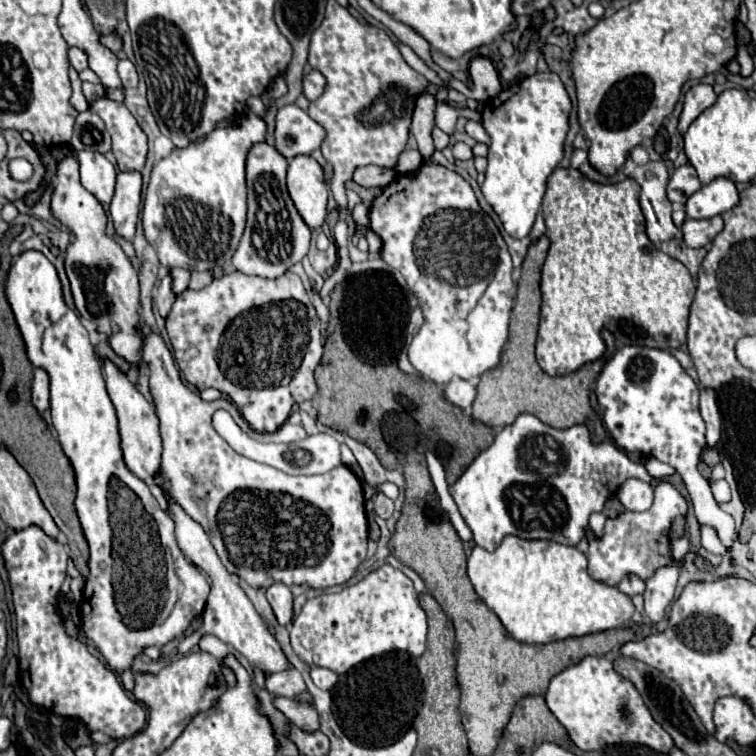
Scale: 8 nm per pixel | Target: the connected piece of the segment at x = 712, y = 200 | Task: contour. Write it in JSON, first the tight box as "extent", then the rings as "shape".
{"extent":[686,177,738,219],"shape":[[[726,177],[704,185],[686,201],[686,215],[692,219],[708,219],[730,211],[738,203],[738,189]]]}

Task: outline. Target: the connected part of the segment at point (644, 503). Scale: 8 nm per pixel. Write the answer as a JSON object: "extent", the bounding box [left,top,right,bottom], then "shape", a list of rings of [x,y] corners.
{"extent":[616,479,652,511],"shape":[[[628,479],[618,491],[616,497],[620,505],[628,511],[646,511],[652,505],[652,485],[640,479]]]}

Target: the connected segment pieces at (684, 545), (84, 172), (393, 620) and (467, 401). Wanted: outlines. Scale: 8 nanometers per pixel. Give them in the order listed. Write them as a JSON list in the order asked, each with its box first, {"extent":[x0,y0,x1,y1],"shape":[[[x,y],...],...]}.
[{"extent":[670,537,688,561],"shape":[[[680,537],[676,541],[670,543],[670,551],[672,551],[672,559],[674,561],[680,561],[682,555],[688,551],[688,539],[686,537]]]},{"extent":[78,151,116,205],"shape":[[[82,151],[78,153],[80,163],[80,179],[82,185],[102,203],[110,205],[114,197],[114,183],[116,183],[116,169],[114,165],[100,153]]]},{"extent":[290,565,427,675],"shape":[[[382,565],[378,571],[368,573],[366,579],[344,587],[340,593],[310,599],[294,619],[290,641],[302,661],[328,667],[342,675],[356,663],[386,651],[400,649],[414,657],[422,655],[427,641],[426,615],[418,605],[412,581],[400,569]]]},{"extent":[444,379,476,411],"shape":[[[452,379],[446,387],[444,387],[444,397],[462,407],[464,411],[470,409],[470,405],[474,403],[474,397],[476,397],[476,385],[472,381],[464,381],[464,379]]]}]

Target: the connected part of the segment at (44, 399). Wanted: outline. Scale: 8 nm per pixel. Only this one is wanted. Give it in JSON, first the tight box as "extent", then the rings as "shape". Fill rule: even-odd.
{"extent":[32,369,50,413],"shape":[[[34,369],[32,381],[32,405],[38,413],[44,413],[50,407],[50,391],[48,391],[48,375],[44,369]]]}

